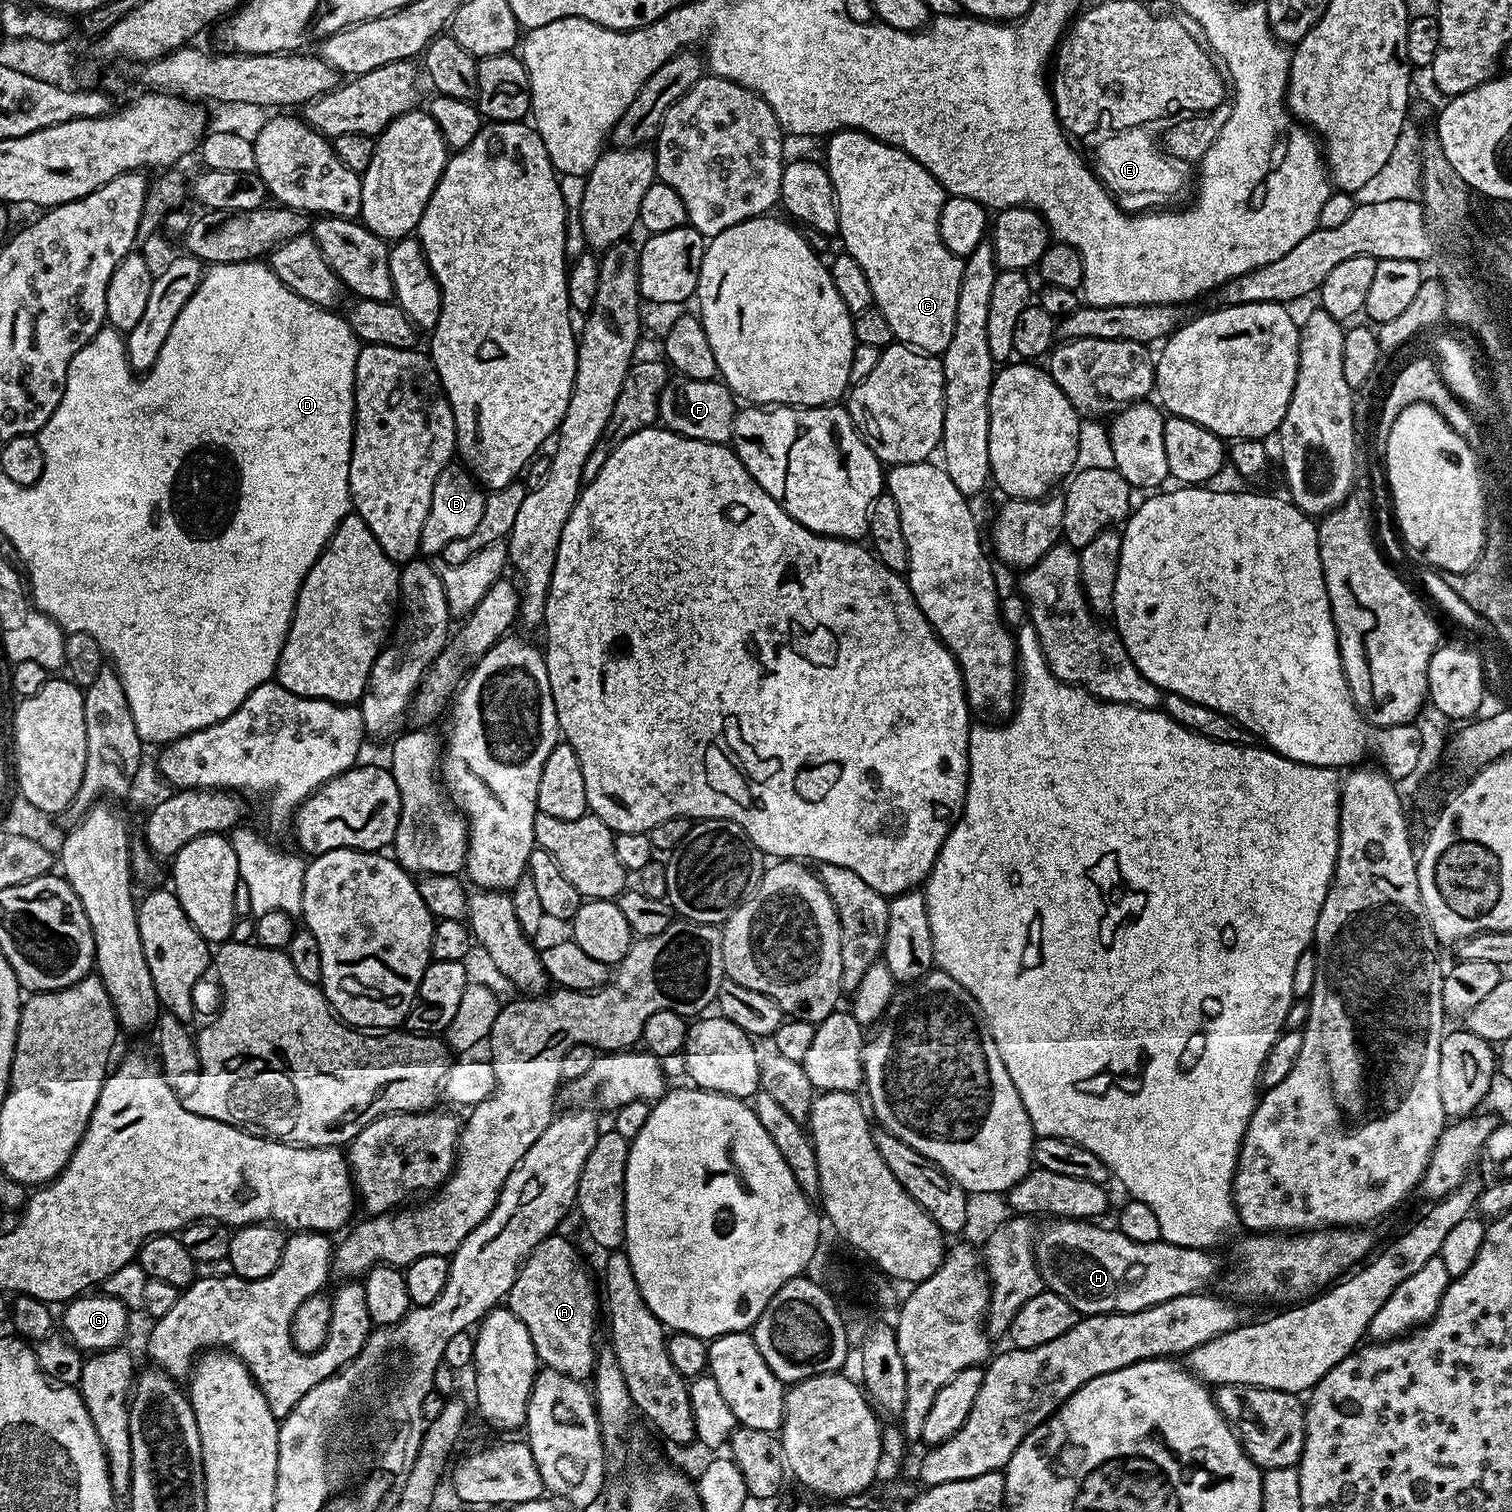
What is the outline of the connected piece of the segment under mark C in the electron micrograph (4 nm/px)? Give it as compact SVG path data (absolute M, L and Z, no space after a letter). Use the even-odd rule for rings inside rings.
M833 132L826 143L828 149L822 160L834 186L840 223L838 240L844 243L843 251L849 252L854 262L862 266L862 274L870 281L874 306L886 314L893 337L910 348L942 354L950 346L950 338L954 338L958 286L962 286L964 269L964 260L946 250L938 234L938 218L946 199L943 186L913 156L865 132Z

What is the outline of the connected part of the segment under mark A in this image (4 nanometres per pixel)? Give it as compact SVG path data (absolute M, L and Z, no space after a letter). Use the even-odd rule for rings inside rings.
M561 1234L547 1236L520 1265L520 1273L514 1286L508 1291L506 1306L530 1330L534 1342L537 1361L545 1368L558 1370L575 1380L587 1381L593 1375L598 1359L596 1348L596 1304L598 1308L598 1288L592 1285L586 1269L580 1265L576 1248Z

